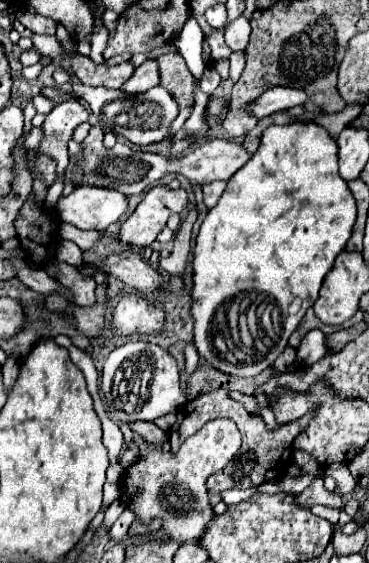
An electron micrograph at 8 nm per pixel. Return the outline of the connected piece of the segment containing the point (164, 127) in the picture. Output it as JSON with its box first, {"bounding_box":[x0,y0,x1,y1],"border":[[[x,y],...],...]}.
{"bounding_box":[72,85,180,147],"border":[[[72,85],[72,93],[76,97],[82,97],[90,105],[94,121],[98,121],[104,129],[112,131],[114,135],[122,135],[124,139],[128,139],[136,147],[160,143],[166,137],[170,137],[172,135],[172,121],[180,113],[176,99],[162,85],[156,85],[144,93],[138,93],[138,95],[122,93],[122,89]]]}

